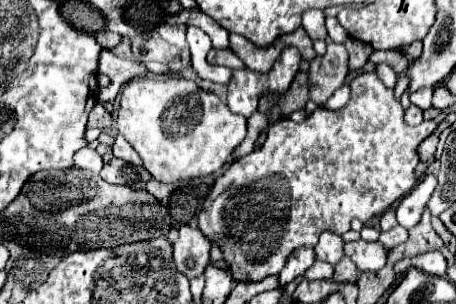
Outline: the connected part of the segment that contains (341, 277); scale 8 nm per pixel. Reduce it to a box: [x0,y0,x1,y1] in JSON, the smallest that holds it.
[333,256,357,284]

